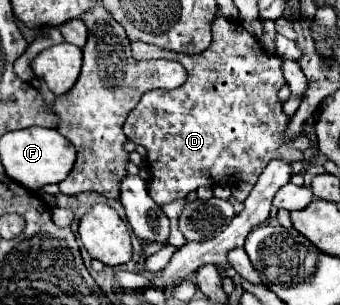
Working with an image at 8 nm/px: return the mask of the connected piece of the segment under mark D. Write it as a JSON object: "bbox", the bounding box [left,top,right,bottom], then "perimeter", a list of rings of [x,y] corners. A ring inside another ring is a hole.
{"bbox":[124,16,304,204],"perimeter":[[[218,16],[216,20],[214,20],[214,24],[212,24],[212,36],[214,36],[214,40],[212,40],[212,44],[210,44],[210,48],[206,50],[206,52],[202,52],[202,54],[198,54],[198,56],[188,56],[188,54],[178,54],[178,52],[168,52],[168,50],[162,50],[162,48],[156,48],[156,46],[150,46],[150,44],[144,44],[144,42],[132,42],[132,56],[134,56],[134,60],[156,60],[156,58],[164,58],[164,60],[176,60],[176,62],[180,62],[186,70],[188,70],[188,80],[184,82],[184,86],[180,86],[180,88],[176,88],[176,90],[152,90],[152,92],[146,92],[142,98],[140,98],[140,102],[136,104],[136,108],[128,114],[128,118],[126,118],[126,124],[124,124],[124,134],[128,136],[128,140],[132,140],[134,144],[140,144],[140,146],[144,146],[146,150],[148,150],[148,170],[152,170],[150,172],[150,196],[152,196],[152,200],[156,202],[156,204],[166,204],[166,202],[172,202],[172,200],[178,200],[178,198],[186,198],[186,194],[188,192],[192,192],[192,190],[196,190],[196,188],[200,188],[200,186],[222,186],[222,184],[234,184],[234,180],[244,180],[244,182],[250,182],[250,184],[256,184],[256,180],[258,180],[258,176],[262,174],[262,170],[266,168],[266,164],[270,162],[270,160],[286,160],[286,162],[300,162],[300,160],[304,160],[304,154],[302,152],[298,152],[292,144],[290,144],[290,140],[294,140],[294,138],[284,138],[282,134],[284,134],[284,130],[286,130],[286,126],[290,124],[290,116],[286,116],[284,112],[282,112],[282,102],[278,100],[278,90],[286,84],[286,80],[284,80],[284,76],[282,76],[282,68],[280,68],[280,60],[276,60],[276,56],[270,56],[270,54],[266,54],[264,50],[262,50],[262,46],[258,44],[258,40],[254,40],[254,36],[250,36],[242,26],[240,26],[240,22],[236,22],[236,20],[226,20],[226,18],[222,18],[222,16]]]}

